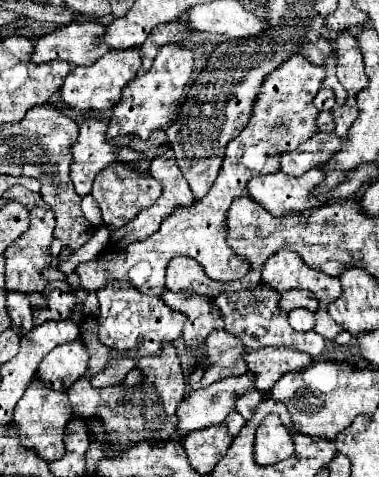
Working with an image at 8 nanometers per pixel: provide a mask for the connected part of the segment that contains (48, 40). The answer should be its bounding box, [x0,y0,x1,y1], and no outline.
[31,22,115,66]

